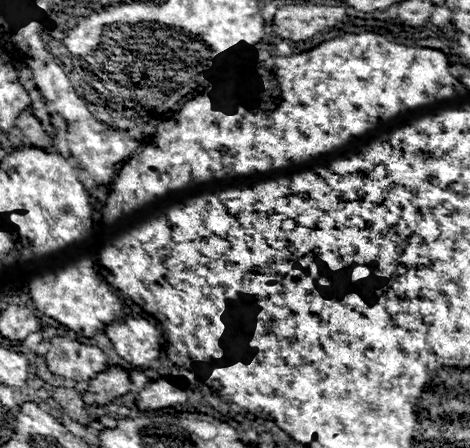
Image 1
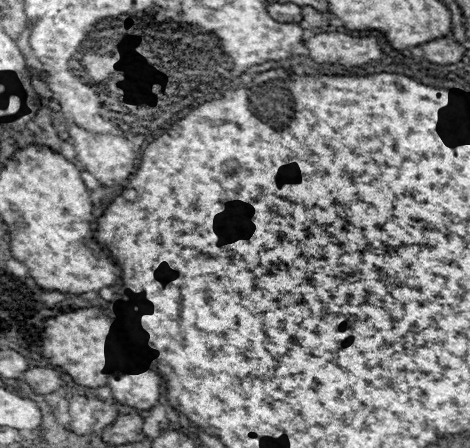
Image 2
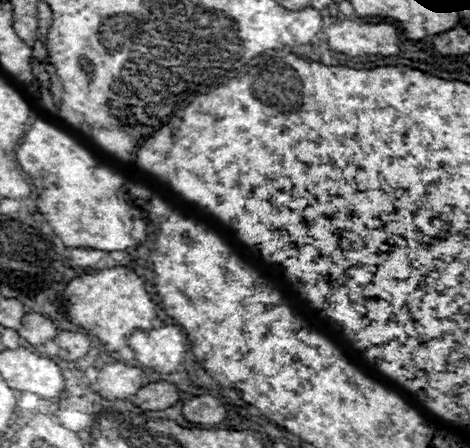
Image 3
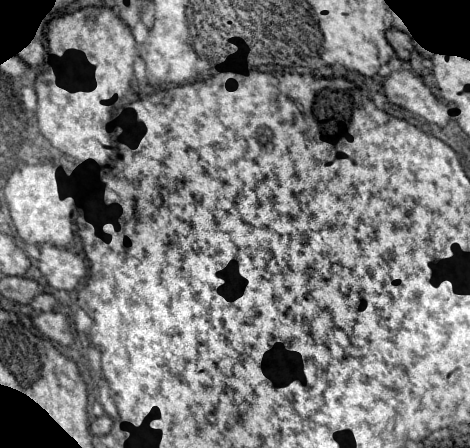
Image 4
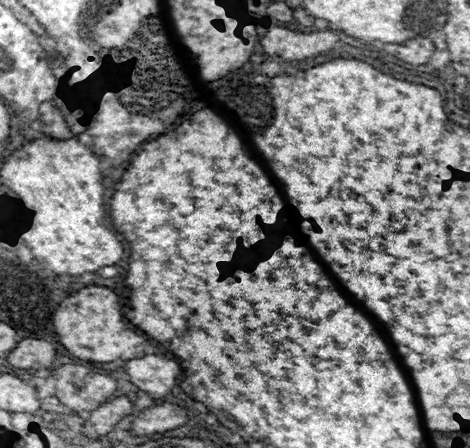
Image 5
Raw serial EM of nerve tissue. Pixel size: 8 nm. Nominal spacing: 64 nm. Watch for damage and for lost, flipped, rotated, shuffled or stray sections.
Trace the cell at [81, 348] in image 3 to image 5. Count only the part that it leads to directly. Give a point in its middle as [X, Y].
[31, 354]

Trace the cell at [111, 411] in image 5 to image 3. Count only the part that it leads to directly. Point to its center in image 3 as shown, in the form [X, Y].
[161, 396]

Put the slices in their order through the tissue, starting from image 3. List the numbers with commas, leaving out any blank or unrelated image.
3, 2, 4, 1, 5

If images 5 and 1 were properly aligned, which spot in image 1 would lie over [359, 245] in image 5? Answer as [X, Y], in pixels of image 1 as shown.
[359, 176]

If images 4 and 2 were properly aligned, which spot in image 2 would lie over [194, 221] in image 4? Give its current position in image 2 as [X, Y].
[223, 279]

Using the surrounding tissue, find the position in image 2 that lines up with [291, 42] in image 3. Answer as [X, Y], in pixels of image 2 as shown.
[279, 53]

